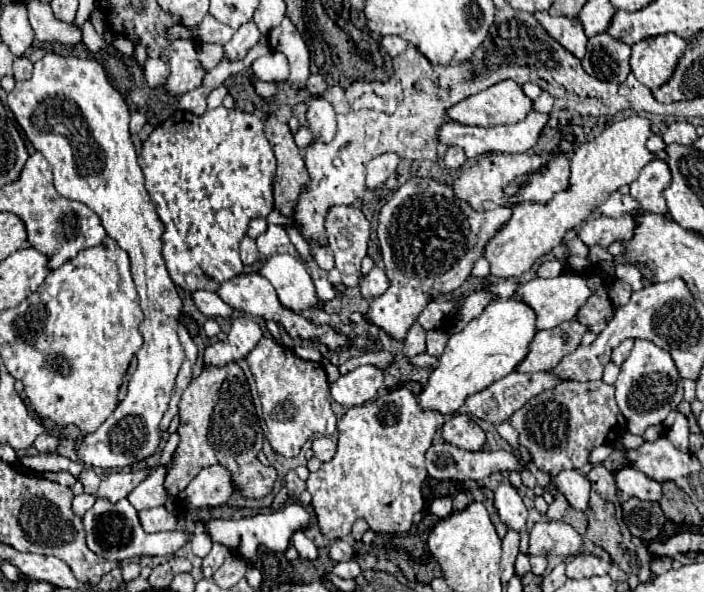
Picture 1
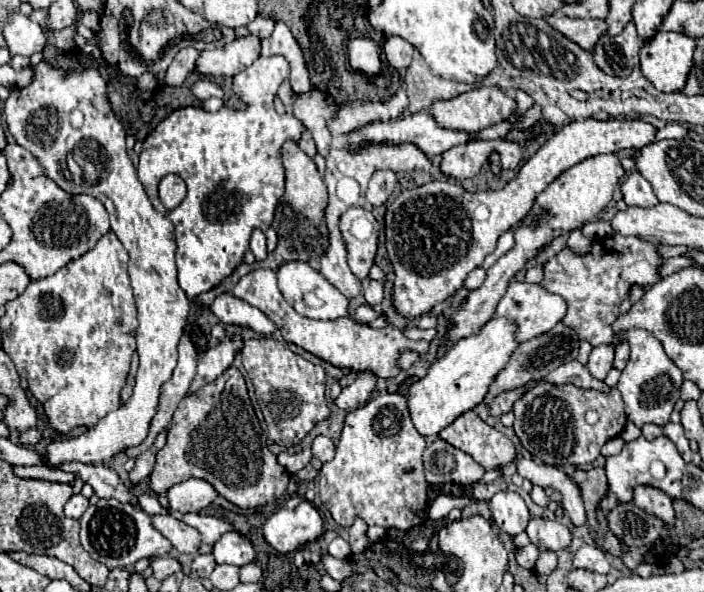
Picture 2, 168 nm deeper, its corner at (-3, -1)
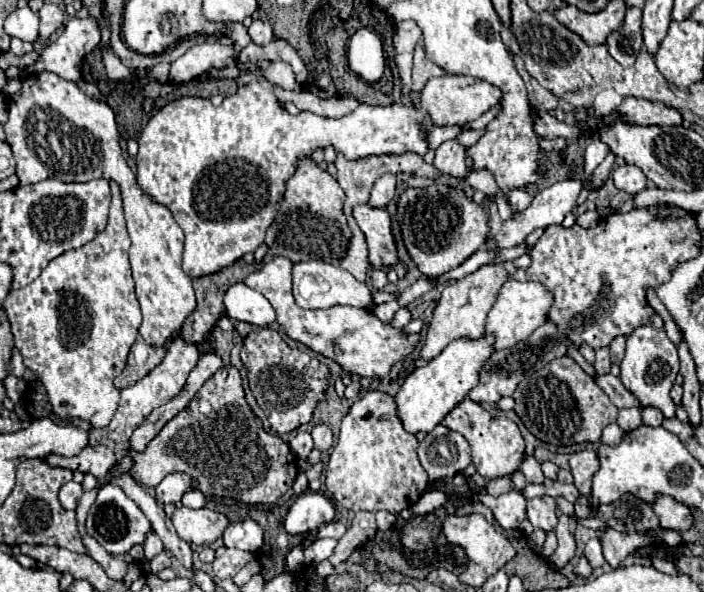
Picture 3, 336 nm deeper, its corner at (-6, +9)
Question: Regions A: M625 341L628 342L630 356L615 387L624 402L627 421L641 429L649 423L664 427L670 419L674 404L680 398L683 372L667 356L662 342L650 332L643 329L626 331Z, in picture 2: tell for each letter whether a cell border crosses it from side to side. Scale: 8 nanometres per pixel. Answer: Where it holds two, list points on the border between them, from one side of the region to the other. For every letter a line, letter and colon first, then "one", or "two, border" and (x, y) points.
A: one

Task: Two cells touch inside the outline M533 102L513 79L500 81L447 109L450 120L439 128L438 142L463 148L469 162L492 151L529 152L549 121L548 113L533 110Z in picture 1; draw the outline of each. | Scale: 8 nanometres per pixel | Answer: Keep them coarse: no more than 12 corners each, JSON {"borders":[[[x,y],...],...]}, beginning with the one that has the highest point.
{"borders":[[[506,79],[447,109],[450,120],[514,125],[534,99]],[[548,113],[514,125],[449,120],[438,142],[463,148],[469,162],[492,151],[524,153],[538,143]]]}

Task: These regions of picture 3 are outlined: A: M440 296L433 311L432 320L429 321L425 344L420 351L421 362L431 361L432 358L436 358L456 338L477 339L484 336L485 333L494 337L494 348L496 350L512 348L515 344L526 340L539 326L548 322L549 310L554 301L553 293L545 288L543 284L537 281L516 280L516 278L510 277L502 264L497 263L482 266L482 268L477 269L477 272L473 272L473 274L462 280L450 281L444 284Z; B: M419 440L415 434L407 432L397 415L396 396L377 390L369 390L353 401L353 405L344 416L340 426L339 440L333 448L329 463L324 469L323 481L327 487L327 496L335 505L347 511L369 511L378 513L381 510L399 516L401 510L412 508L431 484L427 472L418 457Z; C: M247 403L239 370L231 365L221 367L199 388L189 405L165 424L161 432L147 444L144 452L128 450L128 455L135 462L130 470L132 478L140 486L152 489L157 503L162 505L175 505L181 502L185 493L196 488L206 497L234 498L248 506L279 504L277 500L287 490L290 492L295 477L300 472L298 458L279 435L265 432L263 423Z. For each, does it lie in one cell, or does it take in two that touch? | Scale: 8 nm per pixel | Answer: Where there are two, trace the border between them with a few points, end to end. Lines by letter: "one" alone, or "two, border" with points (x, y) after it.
A: two, border (509, 276), (498, 288), (495, 299), (485, 316), (485, 332)
B: one
C: two, border (197, 487), (196, 481), (190, 475), (183, 471), (174, 471), (167, 474), (152, 489)

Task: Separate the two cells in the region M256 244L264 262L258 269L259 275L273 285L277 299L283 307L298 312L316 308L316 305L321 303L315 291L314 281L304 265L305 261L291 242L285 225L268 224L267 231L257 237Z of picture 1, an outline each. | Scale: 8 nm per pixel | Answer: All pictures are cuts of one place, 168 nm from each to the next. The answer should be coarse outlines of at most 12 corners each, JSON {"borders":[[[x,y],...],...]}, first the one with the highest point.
{"borders":[[[268,224],[256,244],[263,259],[288,254],[305,264],[285,225]],[[288,254],[263,259],[259,275],[283,307],[320,304],[313,279]]]}

